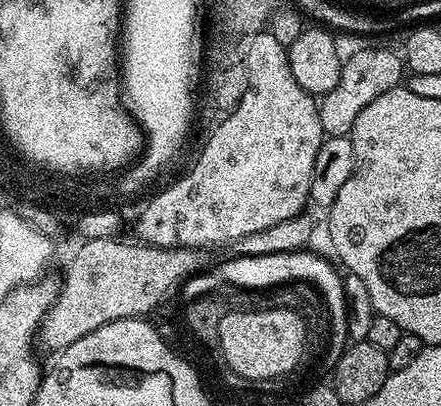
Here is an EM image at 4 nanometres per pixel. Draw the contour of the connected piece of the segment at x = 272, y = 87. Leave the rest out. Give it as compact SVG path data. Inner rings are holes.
M270 30L251 38L246 49L244 69L251 72L251 92L247 92L243 108L235 112L235 120L227 120L227 124L215 132L215 140L207 144L203 160L197 162L195 176L181 178L181 183L155 200L152 208L138 213L135 232L142 243L172 250L208 250L218 244L231 246L243 236L269 230L269 226L277 226L277 222L300 215L303 207L308 207L313 162L325 139L316 97L301 90L297 78L293 78L293 70L289 70L285 45L277 42Z

